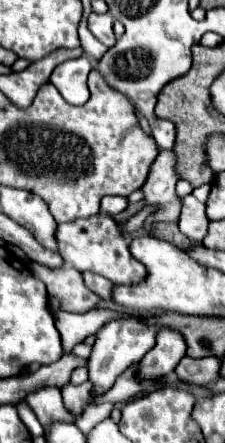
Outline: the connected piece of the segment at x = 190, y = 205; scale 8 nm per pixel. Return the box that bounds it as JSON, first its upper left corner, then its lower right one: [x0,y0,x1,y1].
[178,194,208,240]

